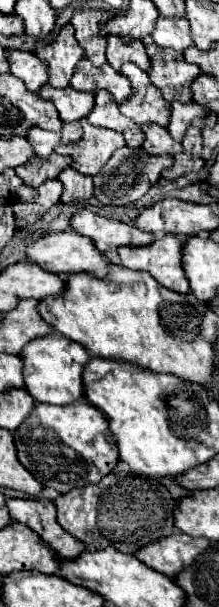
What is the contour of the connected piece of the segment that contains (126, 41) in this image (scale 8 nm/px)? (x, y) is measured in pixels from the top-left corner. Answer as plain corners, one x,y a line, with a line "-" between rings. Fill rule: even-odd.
107,33
105,39
107,39
107,61
113,69
119,71
121,65
127,61
135,63
143,71
147,71
151,67
151,61
139,39
119,37
119,33

